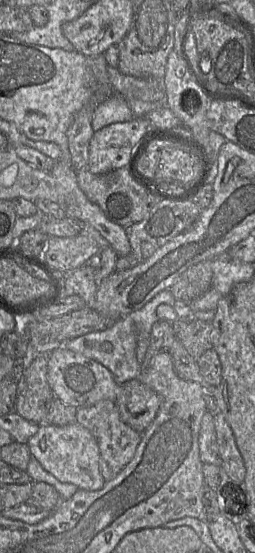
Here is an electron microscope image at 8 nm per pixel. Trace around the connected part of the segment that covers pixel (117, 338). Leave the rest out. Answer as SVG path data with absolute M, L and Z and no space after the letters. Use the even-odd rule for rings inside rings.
M164 290L153 297L142 308L134 311L122 319L115 321L111 326L101 331L89 332L85 335L65 341L65 348L77 352L87 358L106 367L114 376L115 381L120 385L126 381L137 379L141 373L141 364L136 357L136 348L139 339L150 338L153 324L158 321L156 309L160 304L174 306L175 297L168 290ZM86 342L92 342L92 346L87 346ZM103 342L110 342L112 350L110 352L102 351L99 346Z

